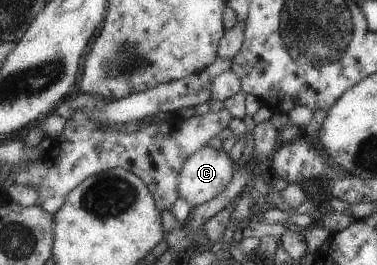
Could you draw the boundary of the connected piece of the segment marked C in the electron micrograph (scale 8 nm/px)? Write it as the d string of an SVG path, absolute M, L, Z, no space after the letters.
M212 147L195 150L178 170L178 196L192 207L216 198L232 180L232 162L226 152Z

